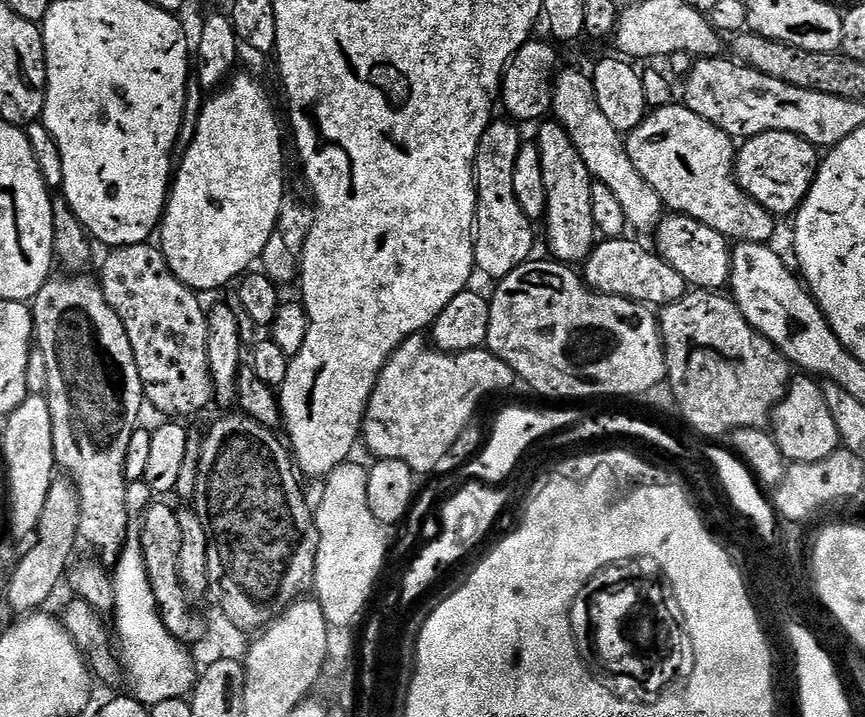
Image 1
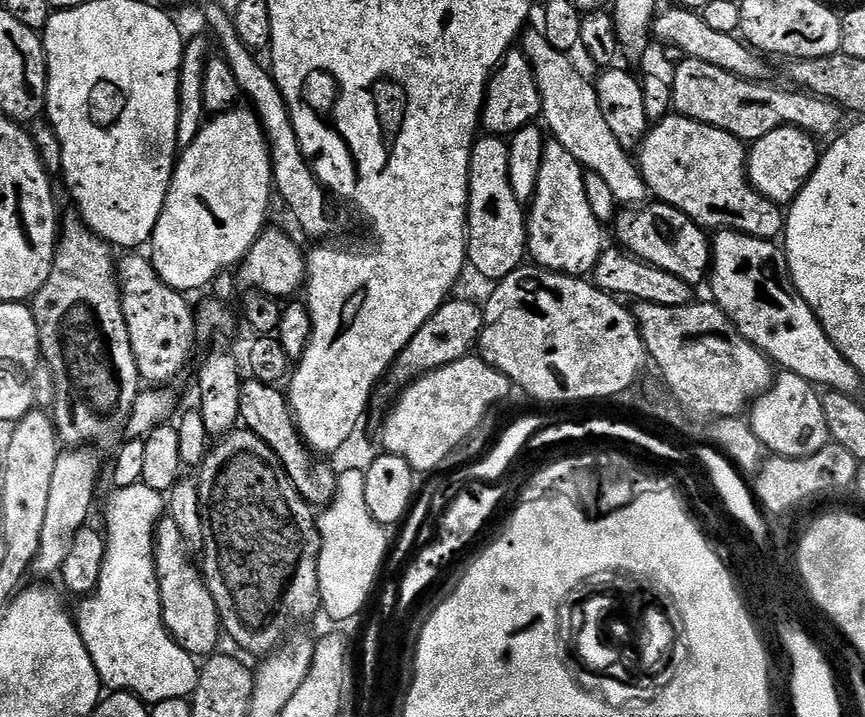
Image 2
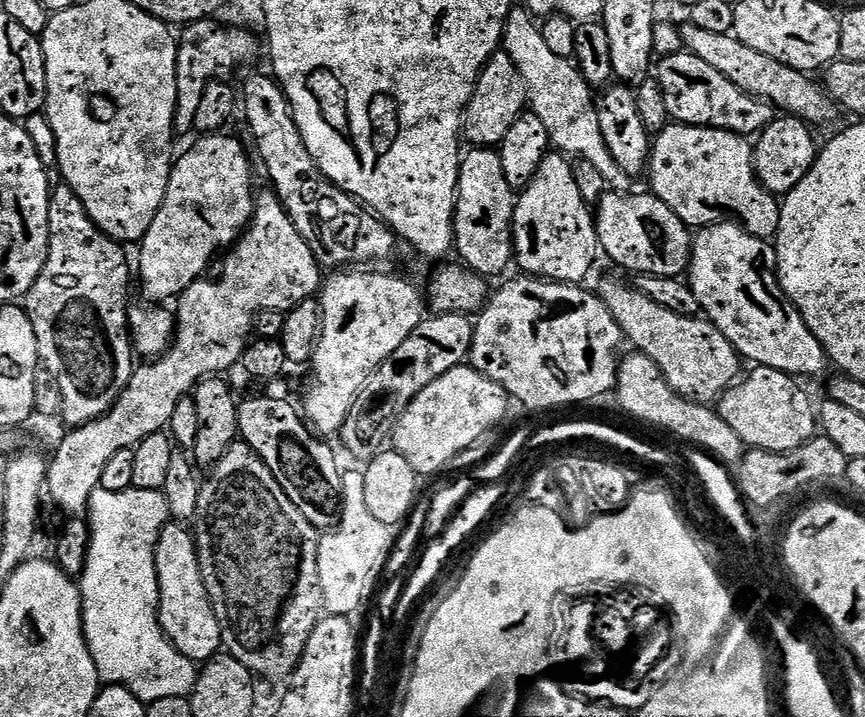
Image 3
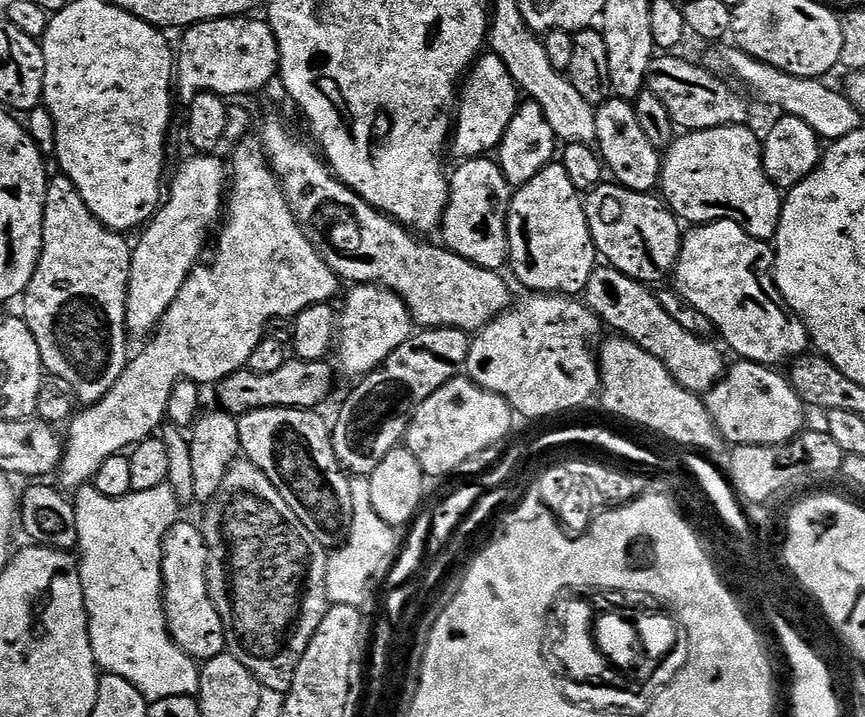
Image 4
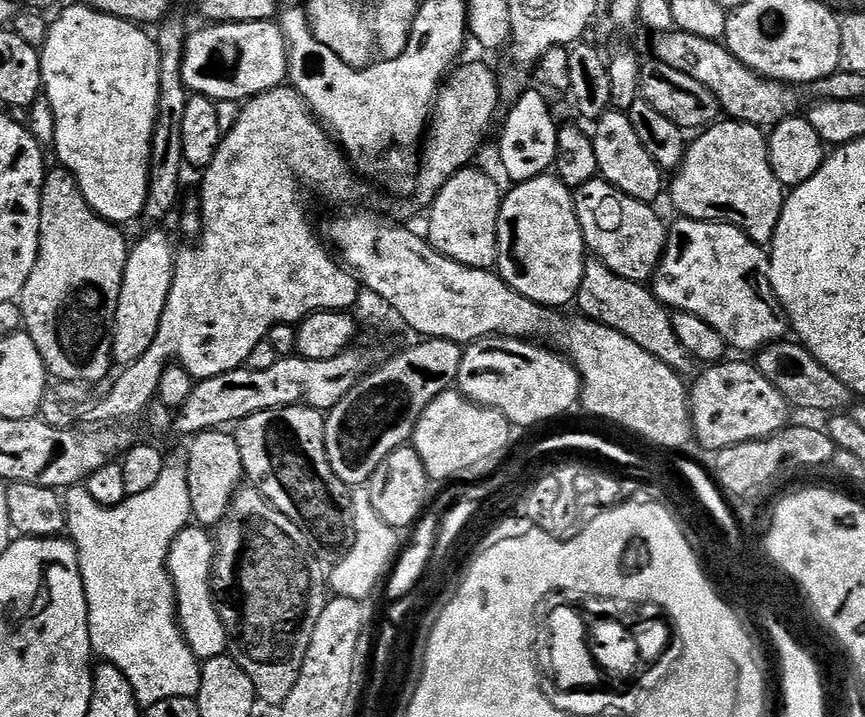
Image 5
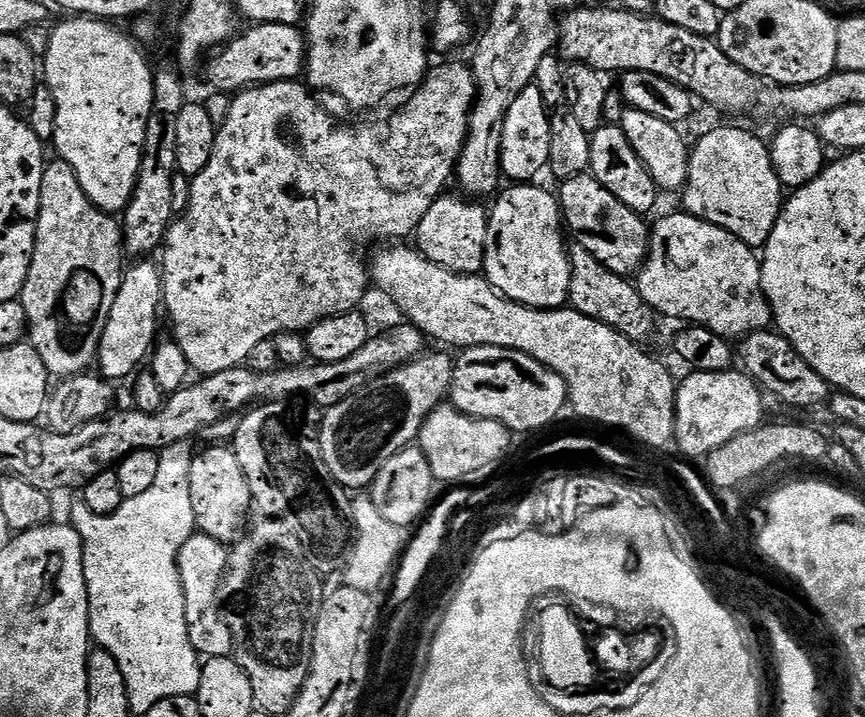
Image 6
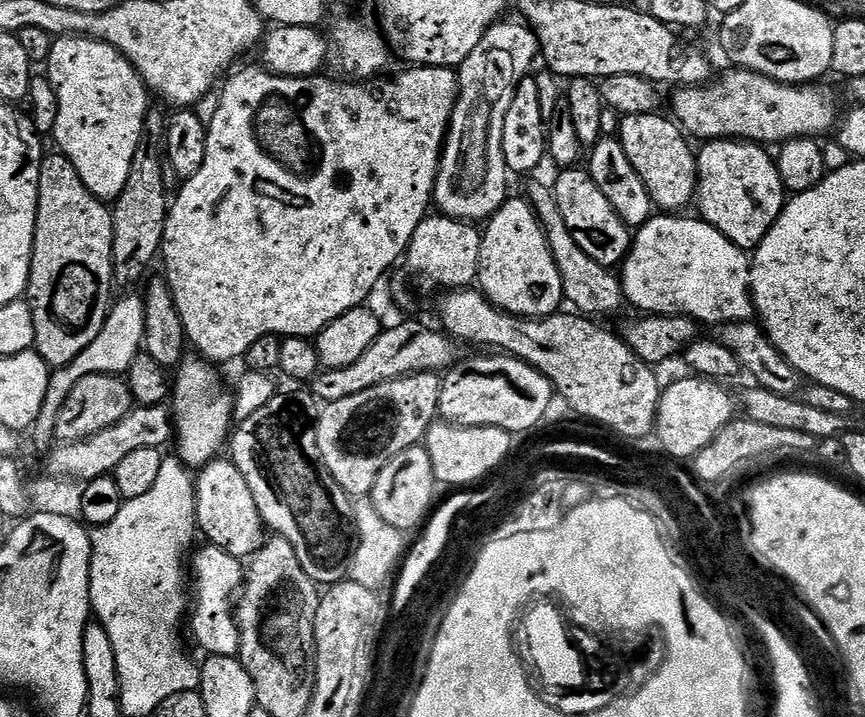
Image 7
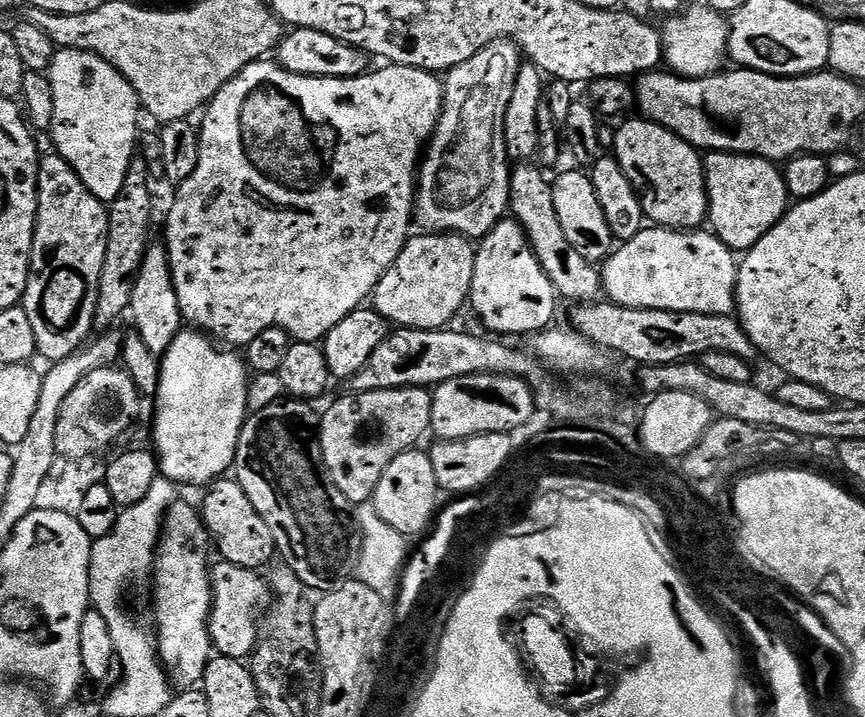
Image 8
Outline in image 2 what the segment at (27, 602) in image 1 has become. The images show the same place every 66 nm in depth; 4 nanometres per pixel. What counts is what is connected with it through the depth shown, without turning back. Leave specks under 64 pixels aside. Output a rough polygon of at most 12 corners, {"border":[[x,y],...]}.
{"border":[[61,451],[31,573],[57,575],[89,523],[100,460]]}

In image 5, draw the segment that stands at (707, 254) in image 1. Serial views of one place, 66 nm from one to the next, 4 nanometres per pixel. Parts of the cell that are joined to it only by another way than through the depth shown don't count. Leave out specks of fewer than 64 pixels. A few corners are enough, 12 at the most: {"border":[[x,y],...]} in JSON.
{"border":[[595,178],[575,189],[585,249],[614,274],[656,275],[669,225]]}

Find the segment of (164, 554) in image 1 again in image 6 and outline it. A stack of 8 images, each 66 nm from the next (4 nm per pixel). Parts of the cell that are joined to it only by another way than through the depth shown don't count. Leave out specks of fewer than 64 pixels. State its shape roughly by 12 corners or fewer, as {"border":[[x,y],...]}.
{"border":[[195,531],[177,555],[190,642],[232,656],[218,603],[229,549]]}

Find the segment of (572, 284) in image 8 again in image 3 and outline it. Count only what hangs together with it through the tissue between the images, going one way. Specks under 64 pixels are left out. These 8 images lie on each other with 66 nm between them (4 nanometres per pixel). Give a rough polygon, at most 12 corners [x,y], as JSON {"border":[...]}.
{"border":[[629,281],[600,301],[680,396],[716,402],[741,375],[736,347]]}

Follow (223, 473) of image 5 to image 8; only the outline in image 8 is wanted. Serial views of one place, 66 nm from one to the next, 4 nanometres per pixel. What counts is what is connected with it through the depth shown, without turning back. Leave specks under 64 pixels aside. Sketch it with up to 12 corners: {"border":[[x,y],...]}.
{"border":[[234,478],[213,481],[201,519],[221,559],[263,569],[278,552]]}

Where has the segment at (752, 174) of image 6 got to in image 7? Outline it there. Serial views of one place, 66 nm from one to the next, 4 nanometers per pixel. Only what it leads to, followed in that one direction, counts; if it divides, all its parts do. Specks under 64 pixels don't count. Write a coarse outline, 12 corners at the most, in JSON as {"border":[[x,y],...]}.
{"border":[[709,140],[699,215],[755,249],[784,213],[773,153]]}

